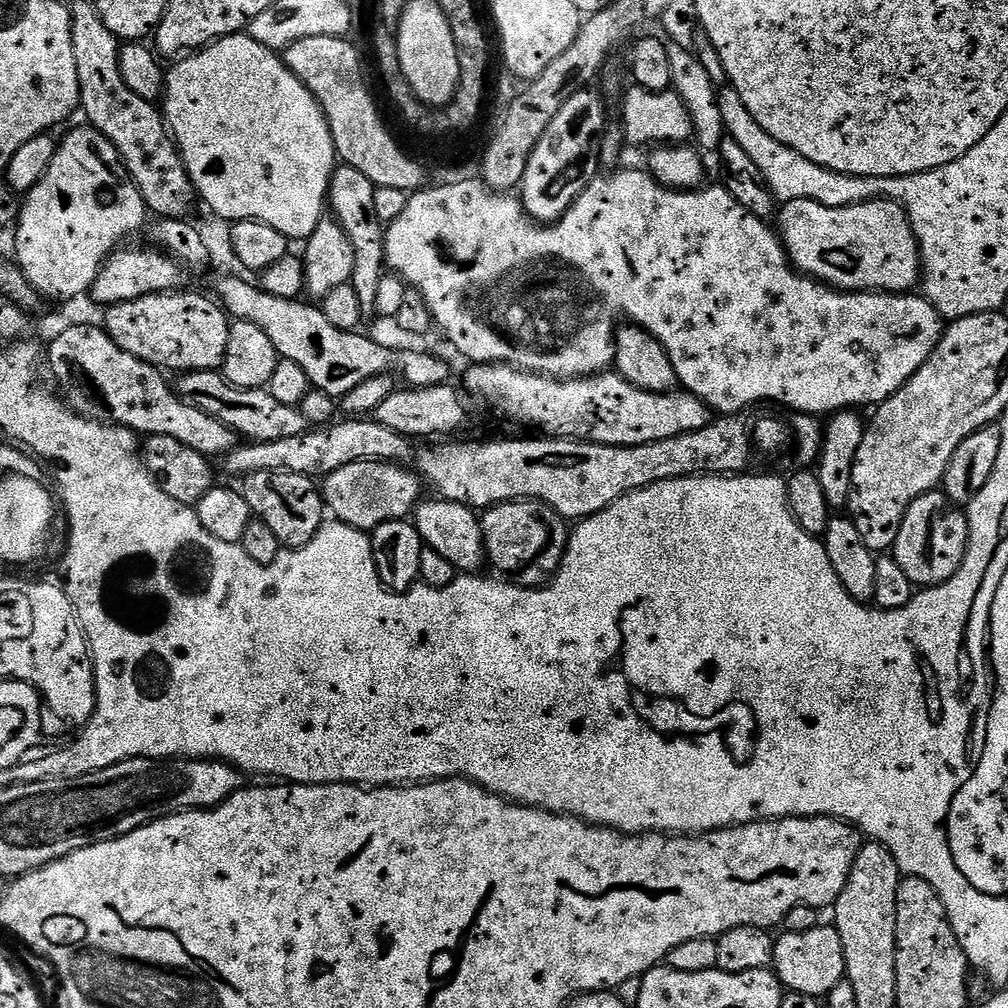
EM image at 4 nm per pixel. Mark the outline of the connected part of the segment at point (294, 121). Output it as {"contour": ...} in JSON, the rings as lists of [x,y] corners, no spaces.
{"contour":[[[237,34],[216,40],[207,48],[199,49],[183,58],[177,59],[171,69],[167,69],[164,78],[164,94],[162,97],[162,115],[168,130],[176,141],[176,149],[180,151],[182,162],[188,171],[192,185],[196,187],[196,195],[216,216],[221,216],[227,222],[237,220],[257,220],[266,226],[274,226],[289,241],[307,241],[310,234],[318,226],[320,220],[326,216],[326,201],[328,200],[328,186],[332,183],[332,173],[338,167],[336,147],[332,141],[332,131],[328,119],[324,116],[320,103],[310,94],[310,90],[293,72],[284,65],[283,59],[273,49],[262,46],[253,36]]]}

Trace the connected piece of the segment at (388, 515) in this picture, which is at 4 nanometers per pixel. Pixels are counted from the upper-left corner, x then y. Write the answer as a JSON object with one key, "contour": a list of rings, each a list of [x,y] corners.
{"contour":[[[359,460],[323,477],[322,495],[327,511],[335,519],[361,530],[371,530],[391,520],[411,517],[422,500],[420,484],[421,477],[415,471],[395,462]]]}

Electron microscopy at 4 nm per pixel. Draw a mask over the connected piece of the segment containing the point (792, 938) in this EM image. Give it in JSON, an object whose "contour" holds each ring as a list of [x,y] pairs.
{"contour":[[[817,926],[805,932],[784,932],[775,937],[772,968],[787,991],[824,998],[840,980],[845,979],[842,938],[835,927],[824,927]]]}

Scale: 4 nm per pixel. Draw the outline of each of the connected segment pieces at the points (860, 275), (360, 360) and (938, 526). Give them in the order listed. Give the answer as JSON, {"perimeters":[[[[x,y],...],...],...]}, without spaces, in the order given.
{"perimeters":[[[[789,200],[779,209],[778,235],[797,272],[842,292],[891,292],[908,294],[921,279],[920,247],[908,215],[892,200],[867,200],[854,206],[831,208],[809,200]]],[[[224,276],[216,284],[217,294],[215,293],[215,295],[229,317],[254,322],[254,326],[258,326],[258,330],[262,330],[266,334],[266,338],[270,338],[270,342],[274,342],[274,350],[281,358],[290,362],[298,362],[298,366],[302,366],[302,370],[306,370],[308,383],[315,391],[342,398],[347,392],[354,390],[354,386],[362,386],[362,382],[375,376],[389,375],[394,372],[394,368],[404,372],[403,383],[413,388],[426,388],[445,383],[449,379],[447,362],[439,360],[436,356],[431,356],[428,352],[395,352],[394,349],[387,348],[386,345],[379,344],[378,341],[371,340],[368,336],[363,336],[363,331],[343,332],[337,330],[315,303],[304,304],[303,299],[274,298],[274,294],[265,292],[253,281],[252,284],[240,276]]],[[[933,490],[925,496],[919,496],[912,501],[910,510],[906,510],[906,518],[902,522],[902,530],[898,530],[896,545],[891,548],[891,555],[896,557],[898,566],[902,566],[906,578],[921,589],[937,588],[954,578],[956,571],[962,566],[964,555],[968,549],[968,518],[957,505],[952,504],[943,491]]]]}

